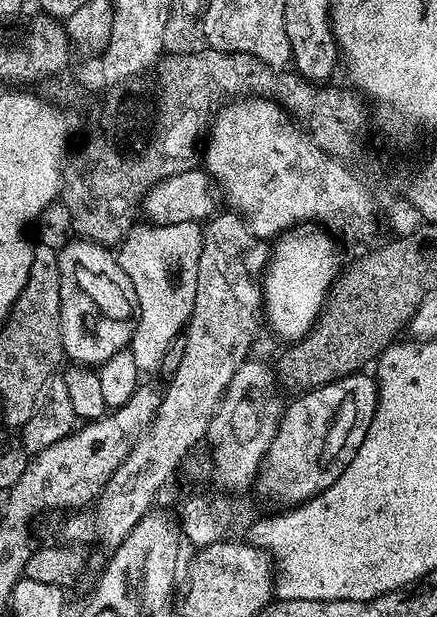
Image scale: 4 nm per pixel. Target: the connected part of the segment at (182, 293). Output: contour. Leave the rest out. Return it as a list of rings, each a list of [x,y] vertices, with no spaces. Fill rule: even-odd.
[[[192,221],[175,225],[142,222],[132,227],[117,245],[118,264],[124,274],[128,274],[128,282],[132,282],[138,299],[138,321],[128,351],[136,358],[139,373],[157,373],[164,362],[164,354],[168,354],[168,346],[172,346],[177,336],[183,335],[190,323],[192,306],[196,302],[196,274],[200,270],[203,231],[201,223]]]

